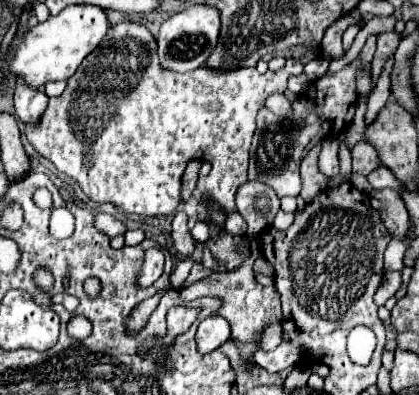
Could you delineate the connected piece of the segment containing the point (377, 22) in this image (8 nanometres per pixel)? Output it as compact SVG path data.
M373 16L371 20L367 20L367 24L361 26L351 50L345 52L344 56L339 59L332 59L327 74L334 74L341 70L345 65L350 64L361 52L361 48L365 46L365 40L369 34L381 34L387 32L387 30L395 30L395 22L397 18L395 16L389 16L389 18L377 18Z

